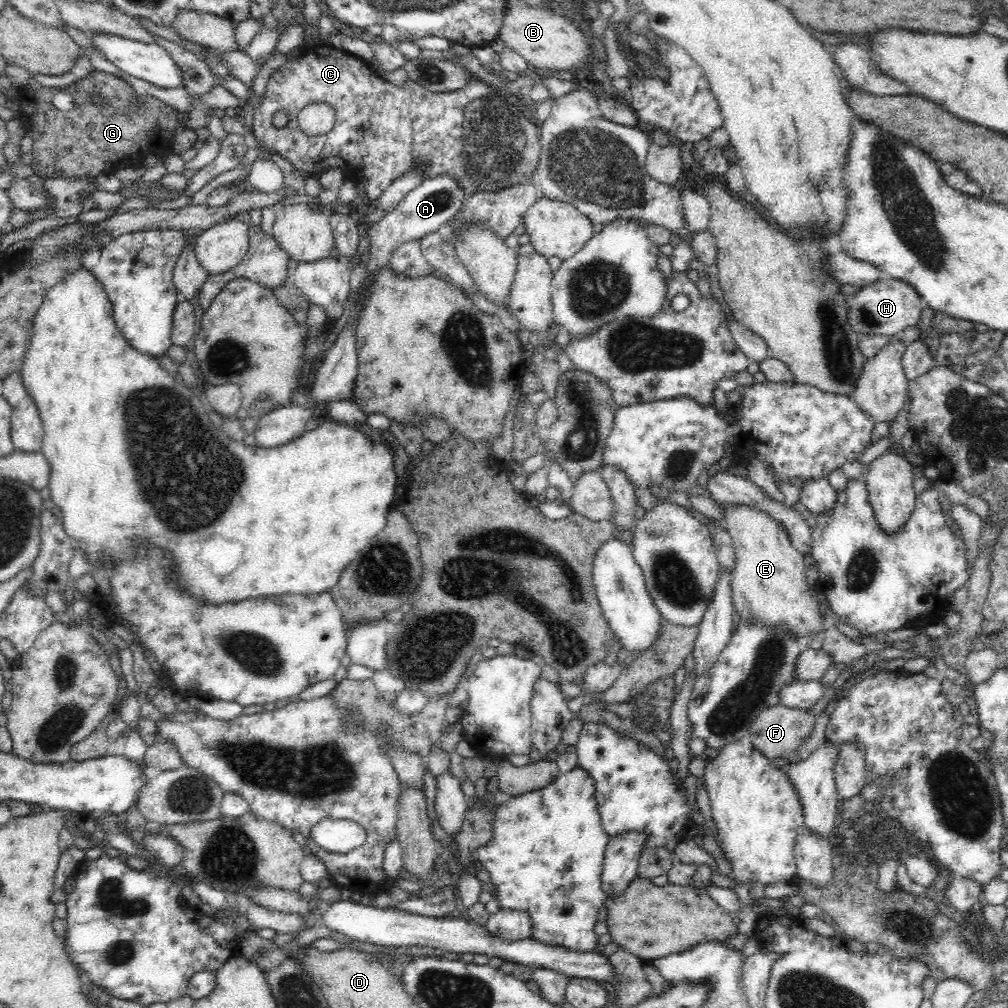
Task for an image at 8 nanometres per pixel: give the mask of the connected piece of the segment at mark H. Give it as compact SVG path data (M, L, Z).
M881 275L878 280L862 286L852 297L848 295L844 307L846 307L846 323L858 333L858 336L882 335L895 338L899 337L908 326L916 326L922 313L923 302L906 281Z

